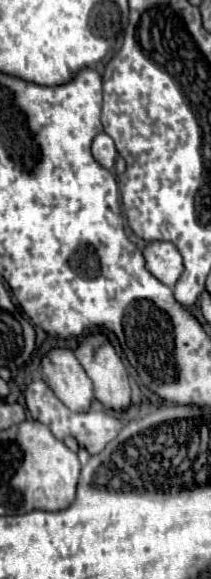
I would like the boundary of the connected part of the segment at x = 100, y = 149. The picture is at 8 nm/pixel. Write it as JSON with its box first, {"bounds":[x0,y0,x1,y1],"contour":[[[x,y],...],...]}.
{"bounds":[91,132,117,170],"contour":[[[105,132],[97,134],[93,138],[93,144],[91,144],[91,152],[93,152],[93,158],[107,170],[111,170],[115,166],[115,156],[117,156],[117,150],[115,150],[115,144],[113,144],[113,138]]]}

